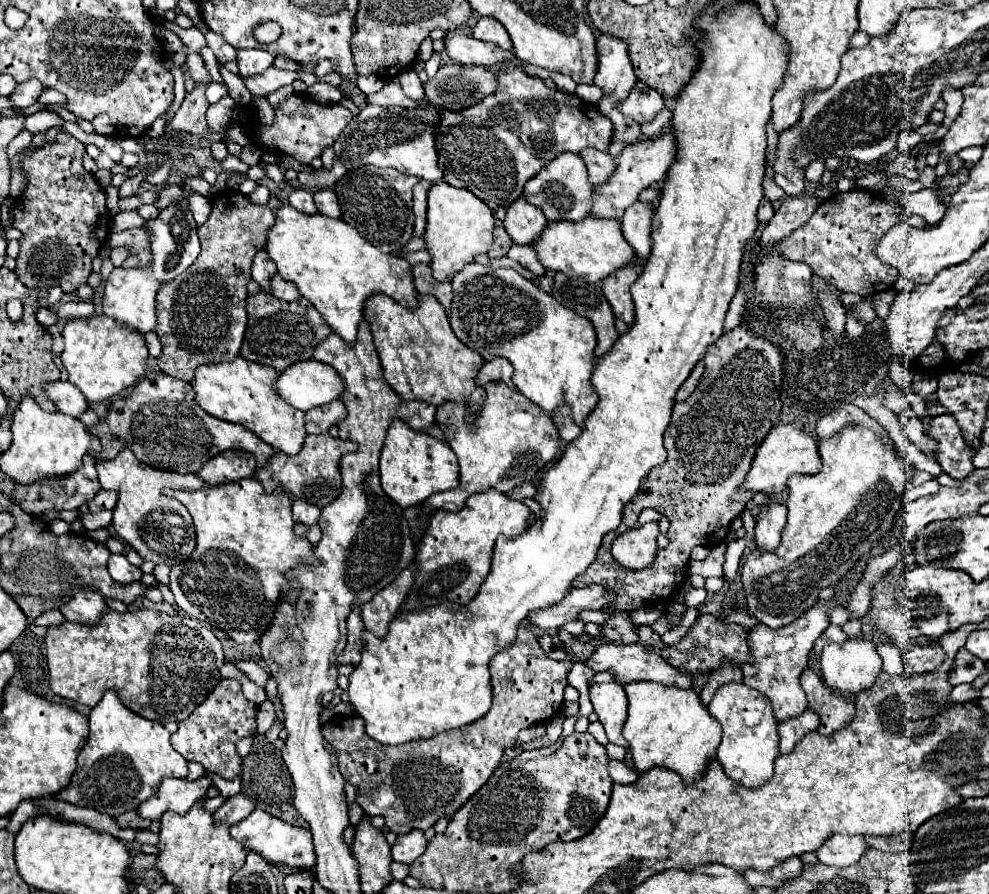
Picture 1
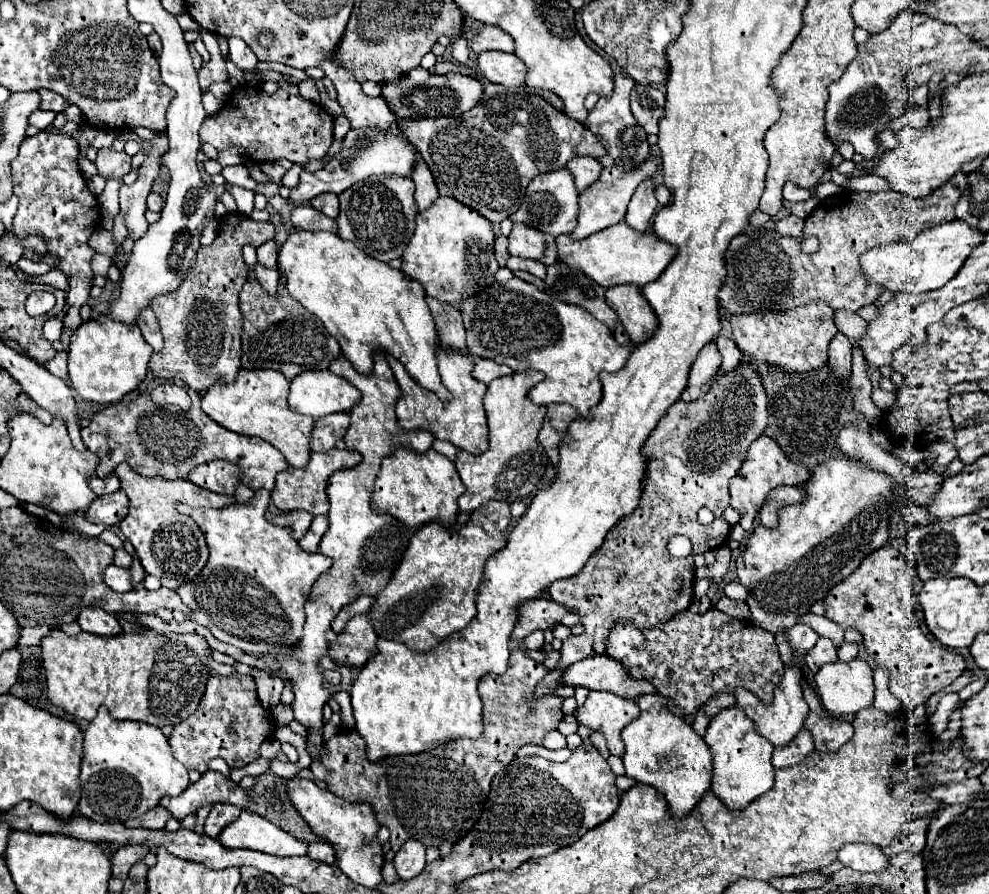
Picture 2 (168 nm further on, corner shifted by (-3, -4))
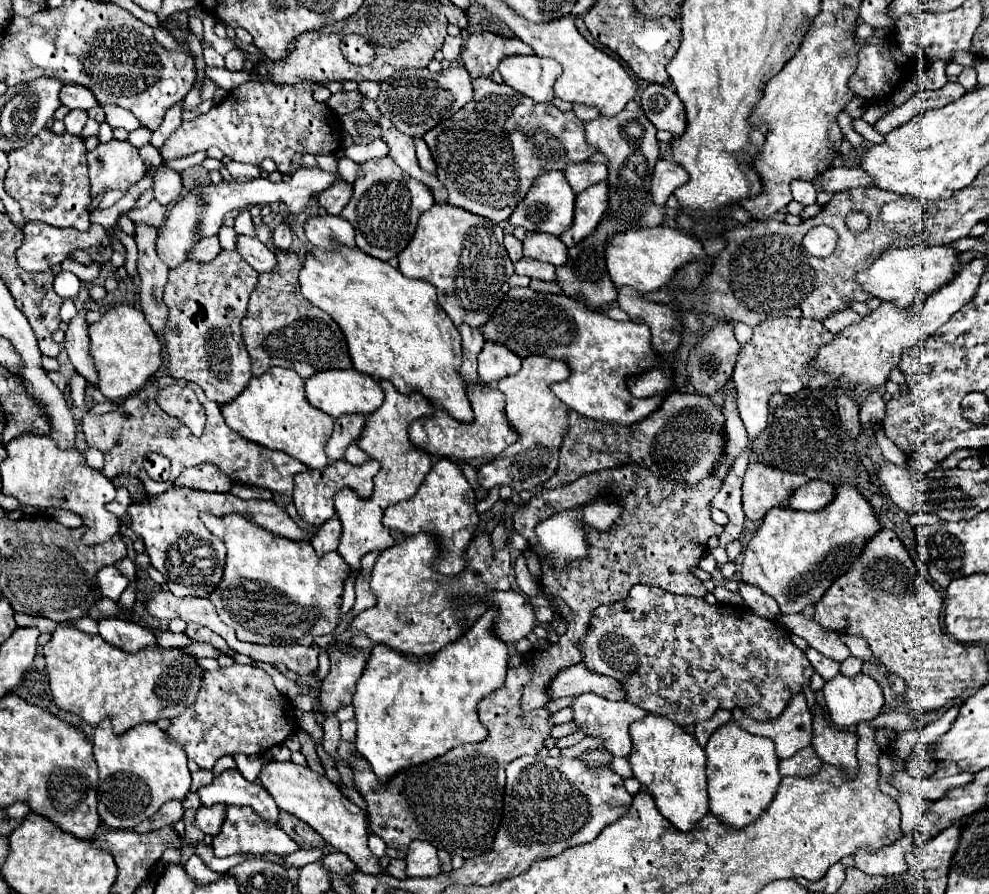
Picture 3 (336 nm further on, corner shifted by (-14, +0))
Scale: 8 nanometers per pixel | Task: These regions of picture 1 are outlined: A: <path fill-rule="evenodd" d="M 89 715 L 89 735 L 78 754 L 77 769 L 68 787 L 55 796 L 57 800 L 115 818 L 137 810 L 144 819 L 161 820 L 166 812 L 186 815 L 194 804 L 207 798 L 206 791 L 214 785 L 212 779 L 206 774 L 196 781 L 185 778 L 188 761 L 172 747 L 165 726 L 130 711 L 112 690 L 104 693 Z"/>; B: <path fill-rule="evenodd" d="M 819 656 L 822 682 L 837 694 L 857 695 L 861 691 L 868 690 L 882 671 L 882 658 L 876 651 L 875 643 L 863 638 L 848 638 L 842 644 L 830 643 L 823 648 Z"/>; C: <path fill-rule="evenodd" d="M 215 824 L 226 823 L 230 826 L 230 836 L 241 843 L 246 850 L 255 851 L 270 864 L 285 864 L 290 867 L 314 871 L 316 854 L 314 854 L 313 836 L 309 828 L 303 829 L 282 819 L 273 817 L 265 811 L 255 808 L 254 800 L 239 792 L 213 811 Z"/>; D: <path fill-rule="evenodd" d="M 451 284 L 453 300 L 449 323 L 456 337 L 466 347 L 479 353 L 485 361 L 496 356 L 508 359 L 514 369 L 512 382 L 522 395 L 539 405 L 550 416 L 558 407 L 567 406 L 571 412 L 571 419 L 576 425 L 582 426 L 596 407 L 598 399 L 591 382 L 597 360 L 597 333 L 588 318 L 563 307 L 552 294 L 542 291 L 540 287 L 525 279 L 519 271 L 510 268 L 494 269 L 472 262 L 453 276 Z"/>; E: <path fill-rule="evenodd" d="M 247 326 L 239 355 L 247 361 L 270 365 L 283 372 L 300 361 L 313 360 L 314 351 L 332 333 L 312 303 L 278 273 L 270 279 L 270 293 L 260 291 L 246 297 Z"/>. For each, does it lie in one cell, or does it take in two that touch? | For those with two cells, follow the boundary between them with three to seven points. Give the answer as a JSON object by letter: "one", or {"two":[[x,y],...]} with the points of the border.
{"A":{"two":[[184,778],[166,777],[159,784],[155,792],[144,800],[137,809]]},"B":"one","C":{"two":[[255,808],[242,818],[230,826]]},"D":"one","E":{"two":[[269,293],[281,300],[289,301],[300,297]]}}

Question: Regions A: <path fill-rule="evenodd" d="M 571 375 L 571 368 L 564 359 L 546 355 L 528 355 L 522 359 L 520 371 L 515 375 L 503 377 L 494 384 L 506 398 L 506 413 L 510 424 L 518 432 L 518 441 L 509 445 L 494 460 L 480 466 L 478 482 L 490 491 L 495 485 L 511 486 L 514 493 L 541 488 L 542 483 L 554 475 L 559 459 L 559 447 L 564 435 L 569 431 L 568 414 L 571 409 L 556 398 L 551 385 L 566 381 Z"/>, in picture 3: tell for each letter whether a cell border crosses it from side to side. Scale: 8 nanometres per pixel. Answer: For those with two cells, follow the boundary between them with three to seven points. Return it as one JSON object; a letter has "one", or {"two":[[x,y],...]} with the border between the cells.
{"A":"one"}

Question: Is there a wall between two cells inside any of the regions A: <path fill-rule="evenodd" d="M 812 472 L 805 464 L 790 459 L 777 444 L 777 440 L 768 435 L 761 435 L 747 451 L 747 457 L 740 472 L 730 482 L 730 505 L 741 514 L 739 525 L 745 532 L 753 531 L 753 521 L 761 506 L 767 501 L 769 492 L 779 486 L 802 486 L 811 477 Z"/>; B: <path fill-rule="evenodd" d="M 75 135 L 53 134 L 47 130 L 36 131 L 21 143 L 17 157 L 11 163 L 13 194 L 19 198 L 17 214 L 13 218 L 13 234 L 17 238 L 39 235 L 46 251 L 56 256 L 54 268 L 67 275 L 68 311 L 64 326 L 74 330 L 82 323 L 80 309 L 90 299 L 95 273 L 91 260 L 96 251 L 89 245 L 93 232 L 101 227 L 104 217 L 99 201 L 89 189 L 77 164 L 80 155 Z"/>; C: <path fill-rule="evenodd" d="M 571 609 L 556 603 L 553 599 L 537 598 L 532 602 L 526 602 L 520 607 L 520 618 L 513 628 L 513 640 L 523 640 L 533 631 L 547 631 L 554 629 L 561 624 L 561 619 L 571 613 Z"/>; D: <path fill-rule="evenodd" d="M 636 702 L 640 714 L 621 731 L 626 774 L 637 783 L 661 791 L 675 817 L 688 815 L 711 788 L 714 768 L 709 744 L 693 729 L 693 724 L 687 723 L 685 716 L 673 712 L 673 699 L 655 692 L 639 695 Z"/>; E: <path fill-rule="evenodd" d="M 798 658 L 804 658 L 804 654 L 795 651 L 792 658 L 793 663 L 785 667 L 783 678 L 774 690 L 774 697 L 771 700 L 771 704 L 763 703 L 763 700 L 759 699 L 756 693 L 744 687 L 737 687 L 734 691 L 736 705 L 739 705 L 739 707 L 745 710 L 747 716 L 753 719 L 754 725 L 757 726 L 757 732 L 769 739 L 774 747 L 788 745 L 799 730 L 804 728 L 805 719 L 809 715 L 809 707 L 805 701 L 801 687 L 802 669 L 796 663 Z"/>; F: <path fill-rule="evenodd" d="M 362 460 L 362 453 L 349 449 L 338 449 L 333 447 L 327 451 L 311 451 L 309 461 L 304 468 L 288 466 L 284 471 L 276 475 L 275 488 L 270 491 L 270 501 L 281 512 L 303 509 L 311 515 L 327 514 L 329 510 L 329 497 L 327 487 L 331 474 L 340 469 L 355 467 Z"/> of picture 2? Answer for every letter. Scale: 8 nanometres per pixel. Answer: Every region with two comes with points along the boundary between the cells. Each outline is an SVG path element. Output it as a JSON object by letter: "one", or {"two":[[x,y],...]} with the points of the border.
{"A":"one","B":"one","C":"one","D":"one","E":"one","F":"one"}

